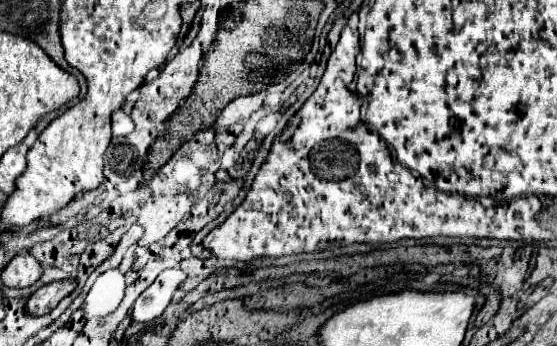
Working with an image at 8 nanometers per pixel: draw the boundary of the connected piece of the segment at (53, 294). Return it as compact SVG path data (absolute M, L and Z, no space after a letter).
M62 279L62 281L52 281L48 285L42 285L30 295L26 303L28 313L30 315L50 313L60 303L60 299L64 299L74 287L76 287L76 279Z

